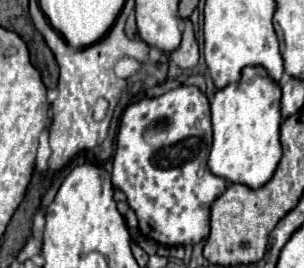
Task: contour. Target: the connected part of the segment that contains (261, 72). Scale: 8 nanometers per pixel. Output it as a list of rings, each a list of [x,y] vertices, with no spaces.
[[[244,68],[238,84],[222,88],[212,100],[212,150],[208,168],[214,176],[230,184],[244,184],[252,190],[262,188],[280,162],[280,84],[266,76],[264,68]]]

